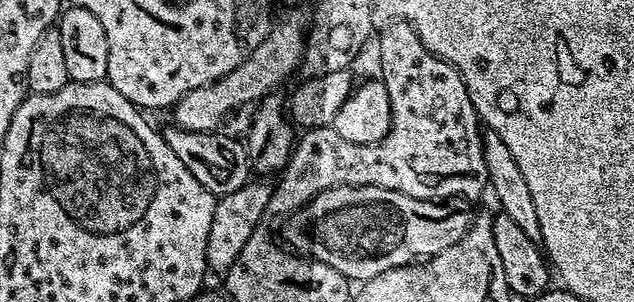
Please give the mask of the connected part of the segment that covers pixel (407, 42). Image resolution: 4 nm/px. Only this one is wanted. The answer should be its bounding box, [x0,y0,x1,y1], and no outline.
[269,20,489,217]

